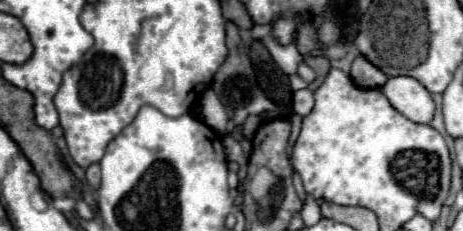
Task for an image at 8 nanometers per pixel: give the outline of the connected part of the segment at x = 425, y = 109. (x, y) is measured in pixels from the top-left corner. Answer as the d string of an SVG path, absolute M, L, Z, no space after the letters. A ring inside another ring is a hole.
M393 76L381 86L391 106L411 122L429 124L435 112L431 94L411 76Z

